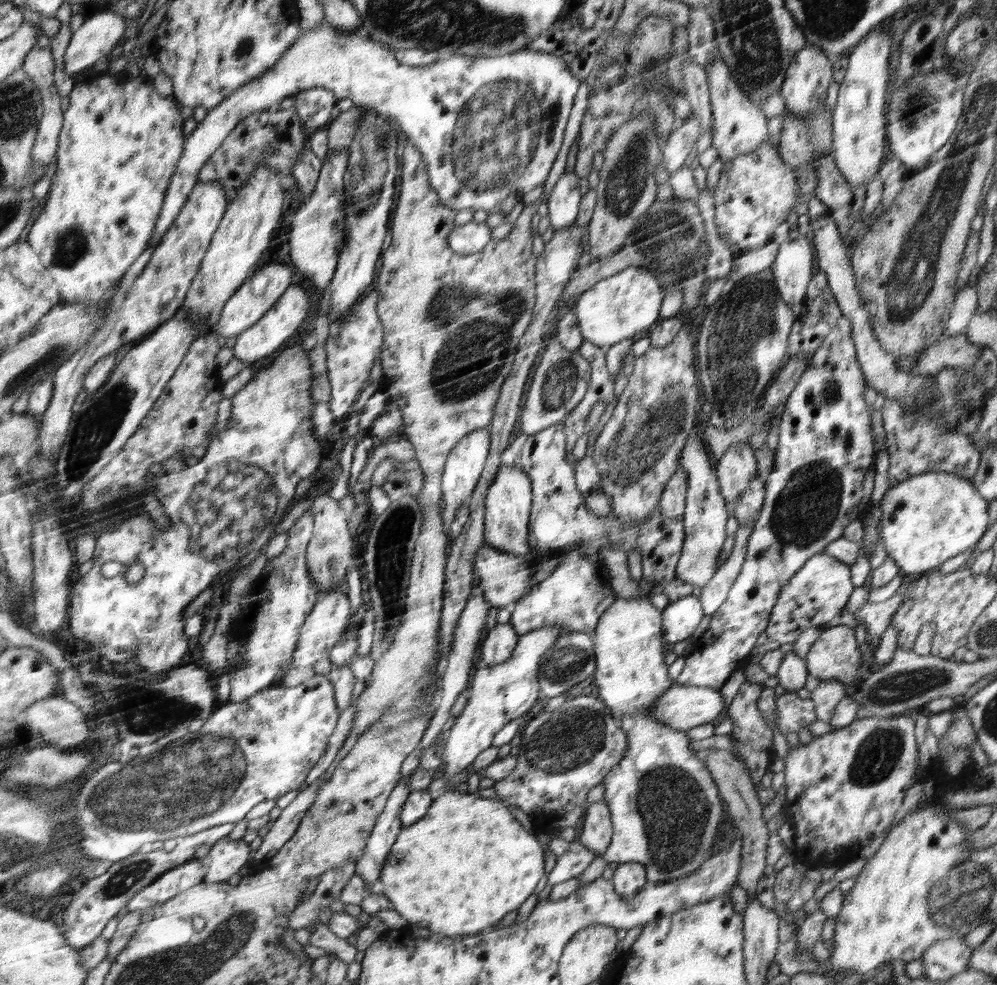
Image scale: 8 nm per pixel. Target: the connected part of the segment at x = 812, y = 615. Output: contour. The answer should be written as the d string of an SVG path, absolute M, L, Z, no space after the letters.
M815 554L780 589L766 627L768 639L778 644L788 644L795 642L811 626L826 626L836 614L846 608L854 588L851 567L829 554Z

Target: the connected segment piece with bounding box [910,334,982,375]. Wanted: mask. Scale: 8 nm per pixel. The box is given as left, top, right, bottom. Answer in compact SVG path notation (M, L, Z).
M966 334L942 338L925 349L916 367L911 369L911 375L932 375L949 366L970 368L981 356L981 347L970 343Z

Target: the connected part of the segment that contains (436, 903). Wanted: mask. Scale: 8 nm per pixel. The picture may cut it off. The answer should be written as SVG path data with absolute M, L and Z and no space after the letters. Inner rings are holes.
M446 791L446 793L440 795L432 802L431 808L428 809L426 816L422 820L399 831L398 838L391 846L387 861L383 864L379 881L382 882L382 892L388 898L391 908L406 919L409 924L417 924L422 928L428 929L429 934L436 934L442 937L474 935L480 930L484 932L484 928L489 930L492 926L496 926L508 912L516 910L534 892L536 884L544 876L544 850L542 850L540 842L522 828L522 824L512 816L512 813L499 799L488 799L480 796L476 798L473 794L458 791Z

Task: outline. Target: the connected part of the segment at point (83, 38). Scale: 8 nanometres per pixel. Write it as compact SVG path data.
M101 10L95 15L89 15L72 34L64 54L64 72L72 78L84 72L88 66L119 45L124 30L126 22L120 13Z

